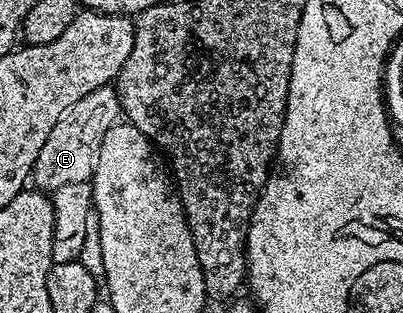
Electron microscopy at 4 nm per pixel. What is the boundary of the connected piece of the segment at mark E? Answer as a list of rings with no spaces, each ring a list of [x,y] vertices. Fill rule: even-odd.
[[[106,86],[99,90],[91,90],[75,106],[67,106],[47,134],[47,142],[43,142],[43,150],[39,150],[39,158],[35,158],[35,166],[31,177],[34,189],[51,194],[59,186],[67,186],[67,182],[90,182],[99,158],[99,146],[103,146],[103,138],[111,126],[115,126],[122,119],[121,97],[117,89]]]

